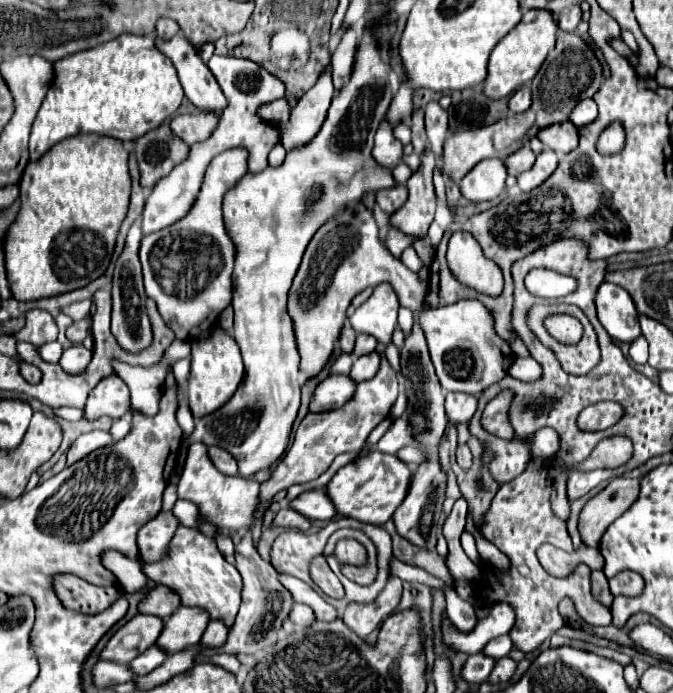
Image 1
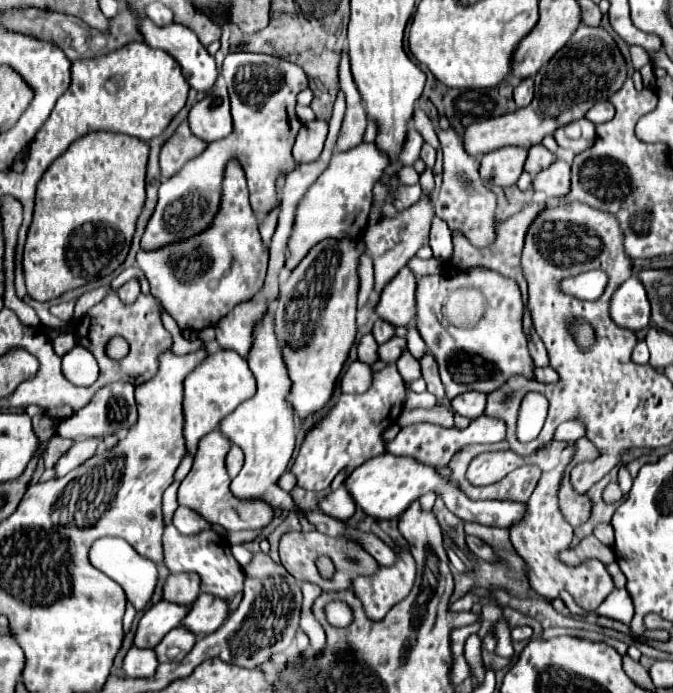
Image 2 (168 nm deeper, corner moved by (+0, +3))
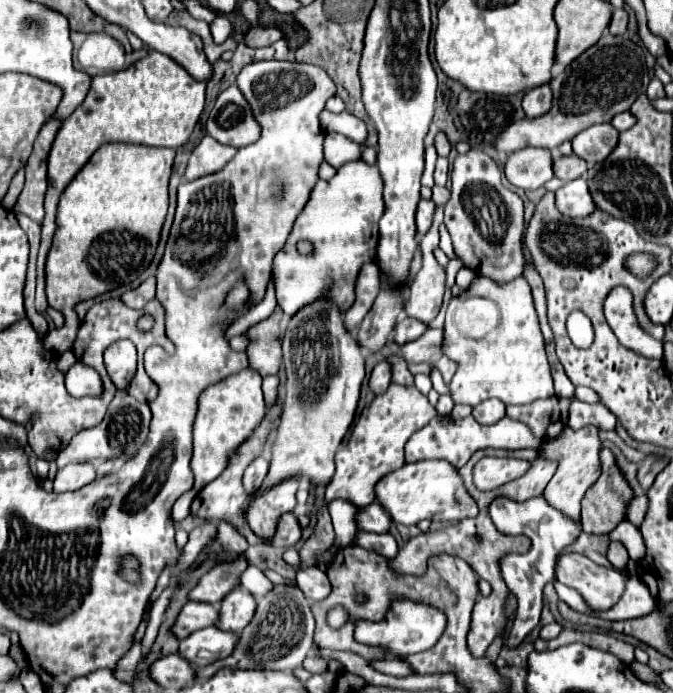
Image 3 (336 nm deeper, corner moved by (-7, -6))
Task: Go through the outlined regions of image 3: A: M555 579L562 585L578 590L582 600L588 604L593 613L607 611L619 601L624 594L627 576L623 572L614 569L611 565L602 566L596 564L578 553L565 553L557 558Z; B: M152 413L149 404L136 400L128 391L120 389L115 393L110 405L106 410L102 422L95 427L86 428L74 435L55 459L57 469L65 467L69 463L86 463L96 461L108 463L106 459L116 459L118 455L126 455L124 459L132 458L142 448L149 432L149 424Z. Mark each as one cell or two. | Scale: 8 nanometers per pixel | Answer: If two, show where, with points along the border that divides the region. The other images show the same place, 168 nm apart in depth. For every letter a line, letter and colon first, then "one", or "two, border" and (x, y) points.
A: one
B: one

